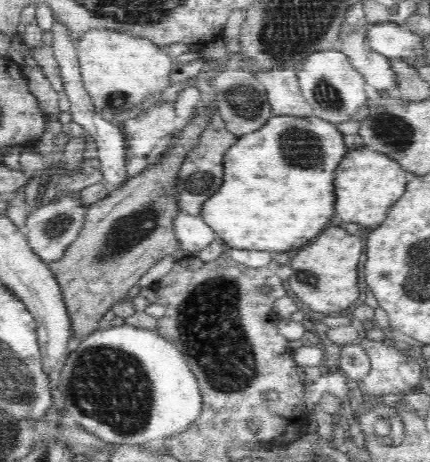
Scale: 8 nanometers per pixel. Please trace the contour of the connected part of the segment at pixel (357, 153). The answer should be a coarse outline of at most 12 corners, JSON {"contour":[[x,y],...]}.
{"contour":[[373,148],[345,151],[332,171],[335,213],[375,228],[407,186]]}

